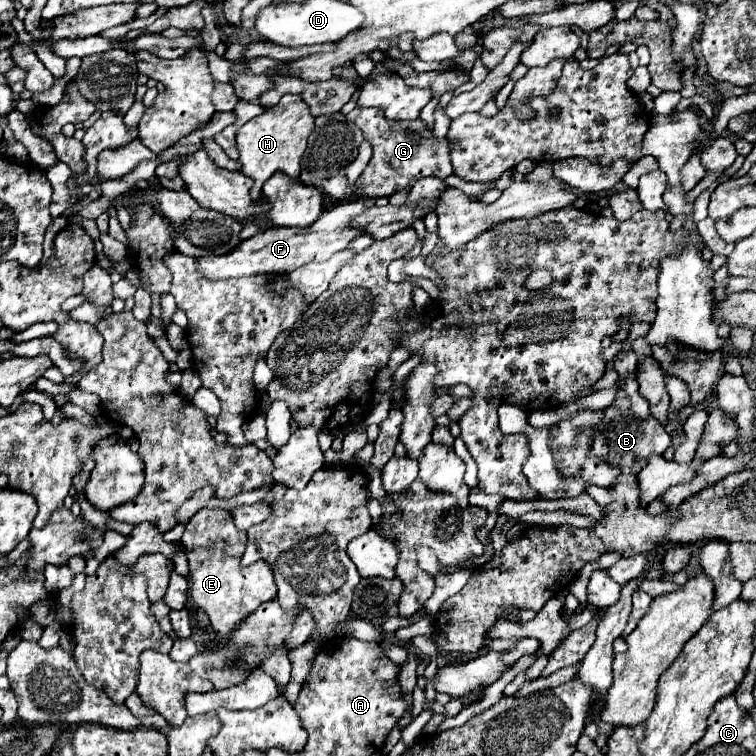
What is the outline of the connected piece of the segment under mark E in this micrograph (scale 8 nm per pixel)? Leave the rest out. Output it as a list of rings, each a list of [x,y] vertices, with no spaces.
[[[204,508],[196,512],[184,530],[182,544],[188,550],[192,570],[190,596],[208,614],[218,634],[230,634],[260,604],[276,600],[278,588],[274,582],[272,566],[264,560],[254,562],[250,566],[240,564],[240,558],[246,550],[246,532],[234,526],[234,518],[228,510]]]

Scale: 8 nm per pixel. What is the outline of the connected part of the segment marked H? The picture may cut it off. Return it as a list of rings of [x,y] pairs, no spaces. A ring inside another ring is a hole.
[[[282,96],[280,102],[272,108],[266,108],[260,116],[252,118],[246,122],[238,134],[236,134],[236,144],[242,162],[242,172],[254,180],[252,188],[252,198],[258,200],[262,192],[262,184],[278,170],[288,174],[290,178],[298,178],[300,174],[300,160],[306,150],[308,136],[314,130],[314,116],[308,110],[308,104],[302,100],[302,96]]]

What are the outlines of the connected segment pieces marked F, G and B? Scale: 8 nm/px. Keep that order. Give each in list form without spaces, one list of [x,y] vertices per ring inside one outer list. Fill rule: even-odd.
[[[354,200],[354,202],[344,202],[328,212],[324,212],[310,228],[278,228],[272,226],[262,234],[256,234],[254,238],[244,240],[236,250],[224,256],[204,256],[198,258],[198,270],[210,278],[210,280],[220,280],[220,278],[236,278],[236,276],[256,276],[264,272],[274,272],[274,274],[290,274],[294,268],[300,268],[308,262],[322,262],[328,260],[332,254],[338,250],[344,250],[348,242],[352,242],[356,236],[360,236],[358,230],[348,228],[348,222],[364,212],[368,208],[370,200]]]
[[[358,106],[346,114],[346,120],[354,122],[364,132],[364,138],[370,142],[374,152],[368,168],[355,183],[356,198],[388,198],[408,186],[414,186],[414,182],[424,176],[438,176],[440,180],[446,180],[450,174],[454,174],[450,164],[450,140],[438,140],[432,134],[432,128],[420,118],[394,120],[394,124],[390,124],[390,120],[382,116],[380,108]]]
[[[624,340],[618,356],[620,358],[616,360],[616,370],[618,370],[618,380],[624,386],[616,394],[616,400],[606,408],[606,416],[604,416],[604,422],[600,424],[600,430],[592,432],[592,436],[596,440],[594,448],[600,458],[618,466],[622,470],[622,474],[626,474],[626,472],[638,474],[646,466],[648,454],[652,454],[652,452],[664,454],[664,450],[670,446],[670,436],[666,434],[664,426],[654,416],[650,416],[648,402],[638,394],[638,382],[636,382],[636,374],[634,374],[638,356],[634,354],[630,340]]]

